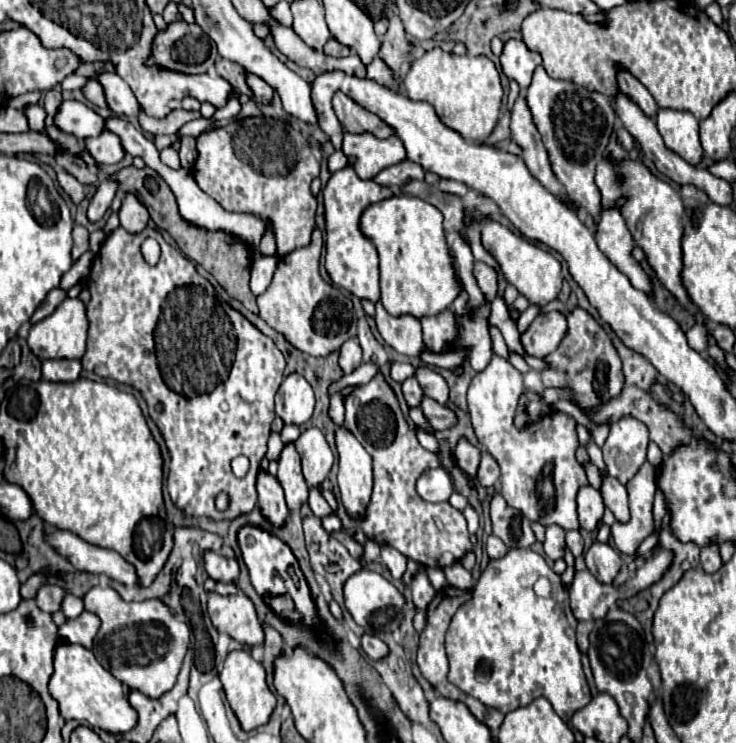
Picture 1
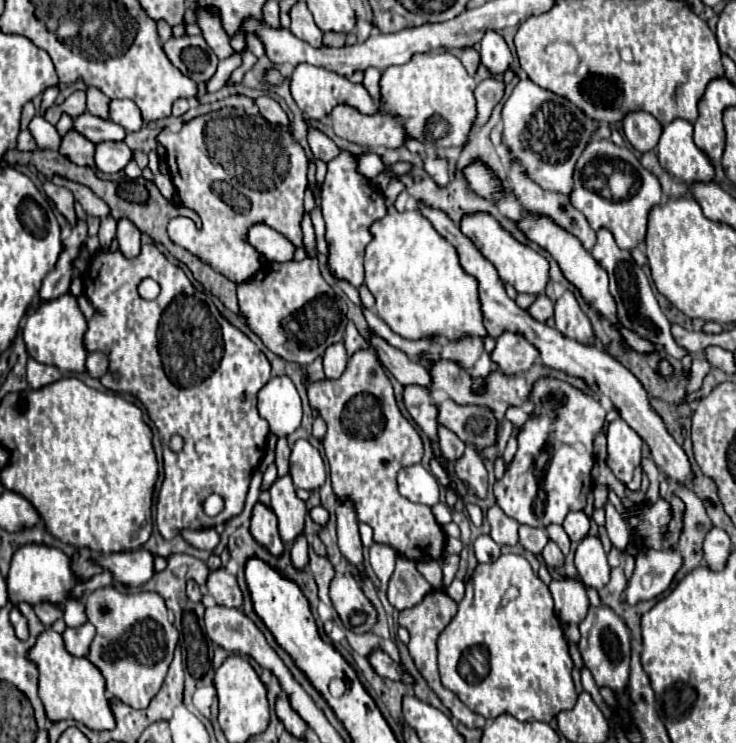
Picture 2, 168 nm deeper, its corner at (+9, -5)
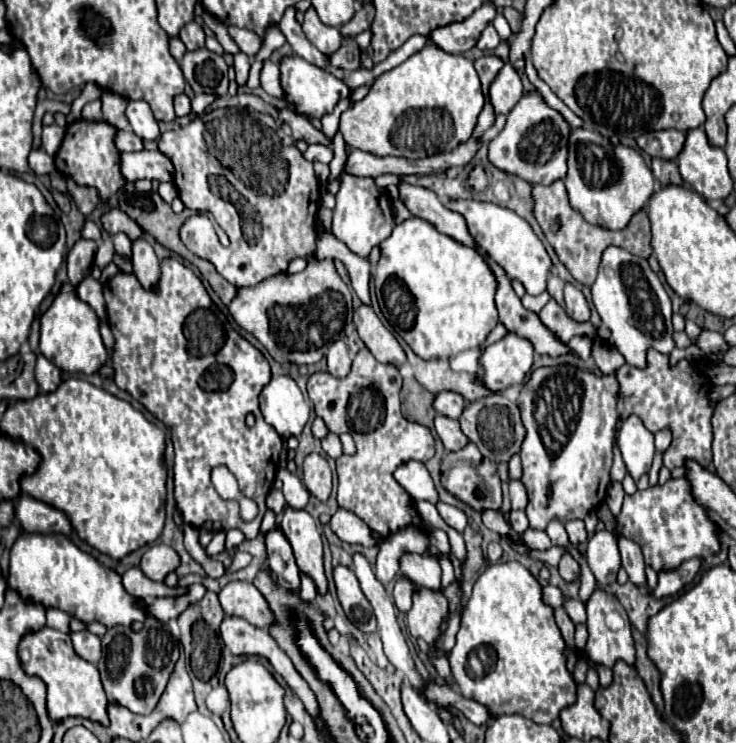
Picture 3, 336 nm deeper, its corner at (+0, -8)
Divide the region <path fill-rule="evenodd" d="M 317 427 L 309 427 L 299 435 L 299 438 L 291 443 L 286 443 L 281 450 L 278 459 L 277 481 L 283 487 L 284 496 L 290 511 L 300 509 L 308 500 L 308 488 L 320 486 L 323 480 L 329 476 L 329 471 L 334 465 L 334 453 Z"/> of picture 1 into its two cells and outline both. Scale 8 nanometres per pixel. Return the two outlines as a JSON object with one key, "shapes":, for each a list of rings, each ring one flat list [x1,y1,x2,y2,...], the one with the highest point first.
{"shapes":[[[309,427,294,441,308,488,320,486,334,465,334,453,325,439,320,429]],[[294,442,284,444,278,463,276,478,283,487,288,508,291,512,300,509,308,500,308,486,303,478,300,455]]]}

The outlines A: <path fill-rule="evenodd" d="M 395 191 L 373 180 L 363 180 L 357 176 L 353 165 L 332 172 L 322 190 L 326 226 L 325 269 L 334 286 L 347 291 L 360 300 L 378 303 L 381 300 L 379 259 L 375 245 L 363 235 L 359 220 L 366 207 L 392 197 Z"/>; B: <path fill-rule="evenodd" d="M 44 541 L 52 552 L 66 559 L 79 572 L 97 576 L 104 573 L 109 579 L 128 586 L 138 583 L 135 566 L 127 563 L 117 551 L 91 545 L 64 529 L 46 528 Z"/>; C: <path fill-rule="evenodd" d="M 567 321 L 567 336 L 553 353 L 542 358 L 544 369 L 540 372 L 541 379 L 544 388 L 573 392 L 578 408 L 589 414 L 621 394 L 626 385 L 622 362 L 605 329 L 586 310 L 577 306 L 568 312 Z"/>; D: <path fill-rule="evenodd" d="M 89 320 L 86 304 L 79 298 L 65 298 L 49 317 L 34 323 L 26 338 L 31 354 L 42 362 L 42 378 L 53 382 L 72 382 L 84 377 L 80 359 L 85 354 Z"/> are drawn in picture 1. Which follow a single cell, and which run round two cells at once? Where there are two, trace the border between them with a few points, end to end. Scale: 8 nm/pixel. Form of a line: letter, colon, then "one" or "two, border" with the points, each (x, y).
A: one
B: one
C: one
D: two, border (79, 360), (77, 358), (48, 358), (41, 361)

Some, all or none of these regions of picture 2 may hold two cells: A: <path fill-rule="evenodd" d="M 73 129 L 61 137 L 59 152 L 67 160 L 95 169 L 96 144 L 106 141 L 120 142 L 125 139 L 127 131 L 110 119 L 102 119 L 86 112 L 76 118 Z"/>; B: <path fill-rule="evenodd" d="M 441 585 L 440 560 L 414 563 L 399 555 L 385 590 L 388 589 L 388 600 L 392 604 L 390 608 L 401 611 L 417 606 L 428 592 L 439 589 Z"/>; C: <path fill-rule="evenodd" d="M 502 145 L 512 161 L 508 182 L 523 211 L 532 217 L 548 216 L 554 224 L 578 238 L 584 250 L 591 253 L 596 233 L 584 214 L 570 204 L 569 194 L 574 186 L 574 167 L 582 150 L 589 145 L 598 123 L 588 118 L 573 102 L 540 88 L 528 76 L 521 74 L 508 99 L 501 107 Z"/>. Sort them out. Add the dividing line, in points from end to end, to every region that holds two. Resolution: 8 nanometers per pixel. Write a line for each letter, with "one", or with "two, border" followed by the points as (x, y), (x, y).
A: two, border (73, 129), (85, 135), (95, 144)
B: two, border (416, 563), (417, 571), (432, 588)
C: two, border (512, 162), (516, 162), (543, 189), (558, 191), (568, 195)

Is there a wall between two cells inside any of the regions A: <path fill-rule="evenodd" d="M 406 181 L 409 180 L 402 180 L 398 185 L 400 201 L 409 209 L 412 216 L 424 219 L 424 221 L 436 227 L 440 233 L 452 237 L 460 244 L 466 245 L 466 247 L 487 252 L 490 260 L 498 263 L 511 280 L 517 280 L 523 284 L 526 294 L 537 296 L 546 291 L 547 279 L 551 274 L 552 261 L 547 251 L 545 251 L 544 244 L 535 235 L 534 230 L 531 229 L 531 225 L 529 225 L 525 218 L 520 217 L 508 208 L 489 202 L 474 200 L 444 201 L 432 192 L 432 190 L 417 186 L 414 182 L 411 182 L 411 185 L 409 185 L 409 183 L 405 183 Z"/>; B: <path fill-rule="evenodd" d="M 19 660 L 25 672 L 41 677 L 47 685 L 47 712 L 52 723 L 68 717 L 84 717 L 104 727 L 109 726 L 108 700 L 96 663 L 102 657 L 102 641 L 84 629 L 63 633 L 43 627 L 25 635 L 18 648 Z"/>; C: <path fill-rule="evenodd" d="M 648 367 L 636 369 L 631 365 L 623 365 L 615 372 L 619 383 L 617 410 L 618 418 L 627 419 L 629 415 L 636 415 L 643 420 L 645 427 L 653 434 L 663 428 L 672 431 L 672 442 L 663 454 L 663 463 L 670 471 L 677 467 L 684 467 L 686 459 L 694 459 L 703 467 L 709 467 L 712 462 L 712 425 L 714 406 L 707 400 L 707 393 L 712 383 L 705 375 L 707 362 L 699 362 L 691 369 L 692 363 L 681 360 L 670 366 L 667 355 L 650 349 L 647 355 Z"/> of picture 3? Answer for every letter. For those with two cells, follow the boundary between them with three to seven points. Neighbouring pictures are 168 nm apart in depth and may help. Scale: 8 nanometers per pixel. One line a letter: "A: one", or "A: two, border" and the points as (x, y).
A: two, border (445, 201), (444, 203), (449, 208), (455, 210), (464, 218), (468, 232), (480, 249)
B: two, border (70, 633), (72, 648), (81, 657), (95, 664)
C: one

